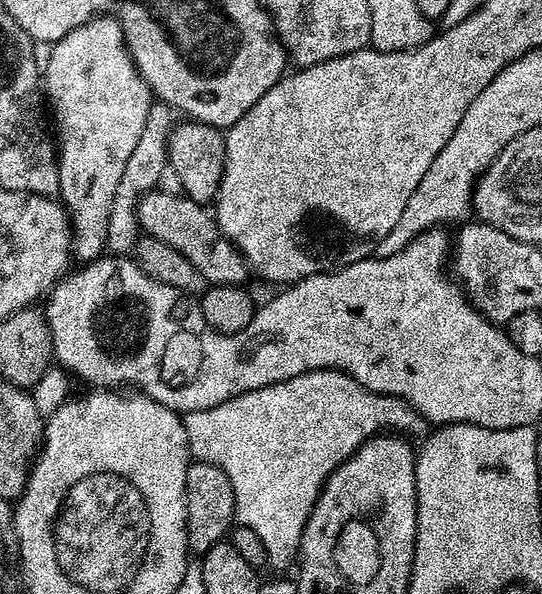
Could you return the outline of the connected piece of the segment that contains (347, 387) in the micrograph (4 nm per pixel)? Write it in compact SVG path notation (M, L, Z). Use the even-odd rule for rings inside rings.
M319 368L313 372L303 372L289 380L283 380L270 386L262 386L258 390L250 390L222 402L218 406L210 406L202 410L185 412L182 416L186 438L188 439L188 450L193 461L201 460L207 464L218 466L230 478L230 486L234 486L234 506L236 507L235 523L239 526L254 530L261 538L265 546L265 558L267 567L270 568L288 568L297 563L300 554L300 539L302 530L308 521L308 515L312 512L314 502L320 496L320 487L326 482L328 475L333 472L346 458L353 456L360 449L364 441L371 436L383 433L385 430L391 430L396 434L409 434L408 432L420 432L426 428L426 421L406 403L405 400L399 400L393 396L383 396L377 392L366 390L352 376L346 372L338 372L335 368Z

